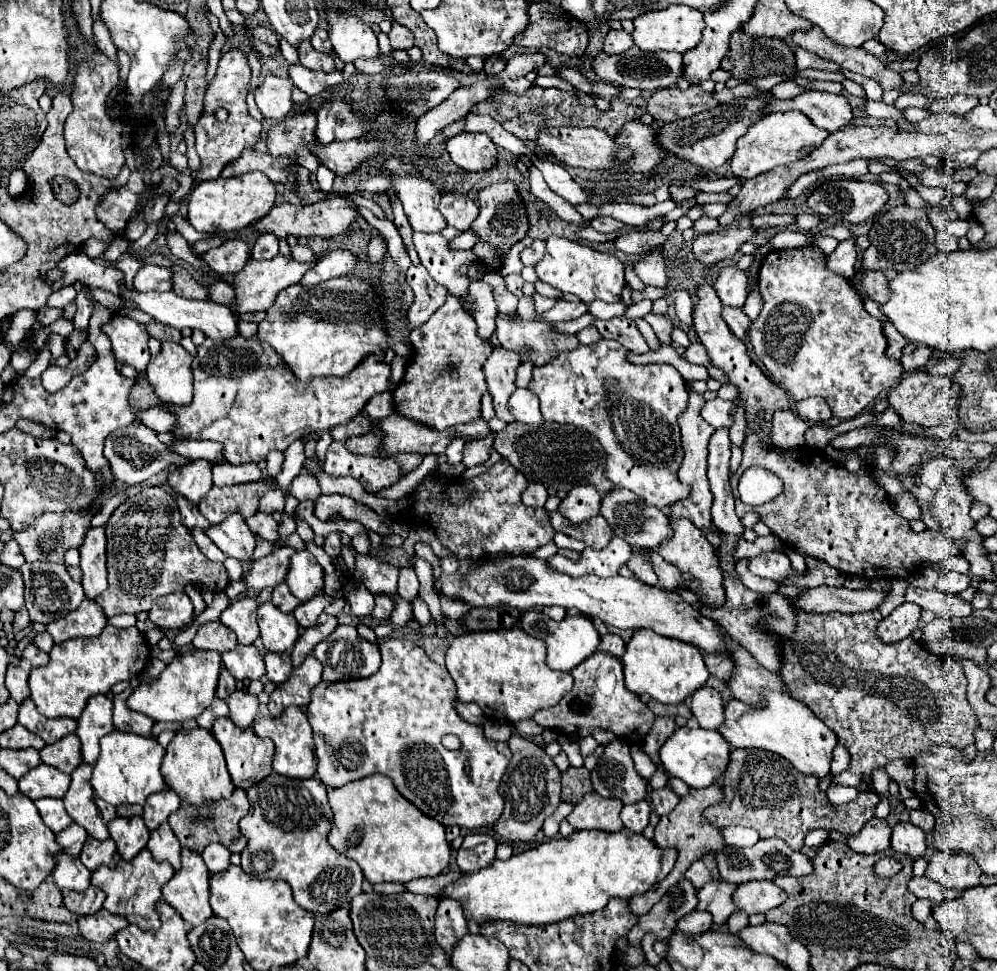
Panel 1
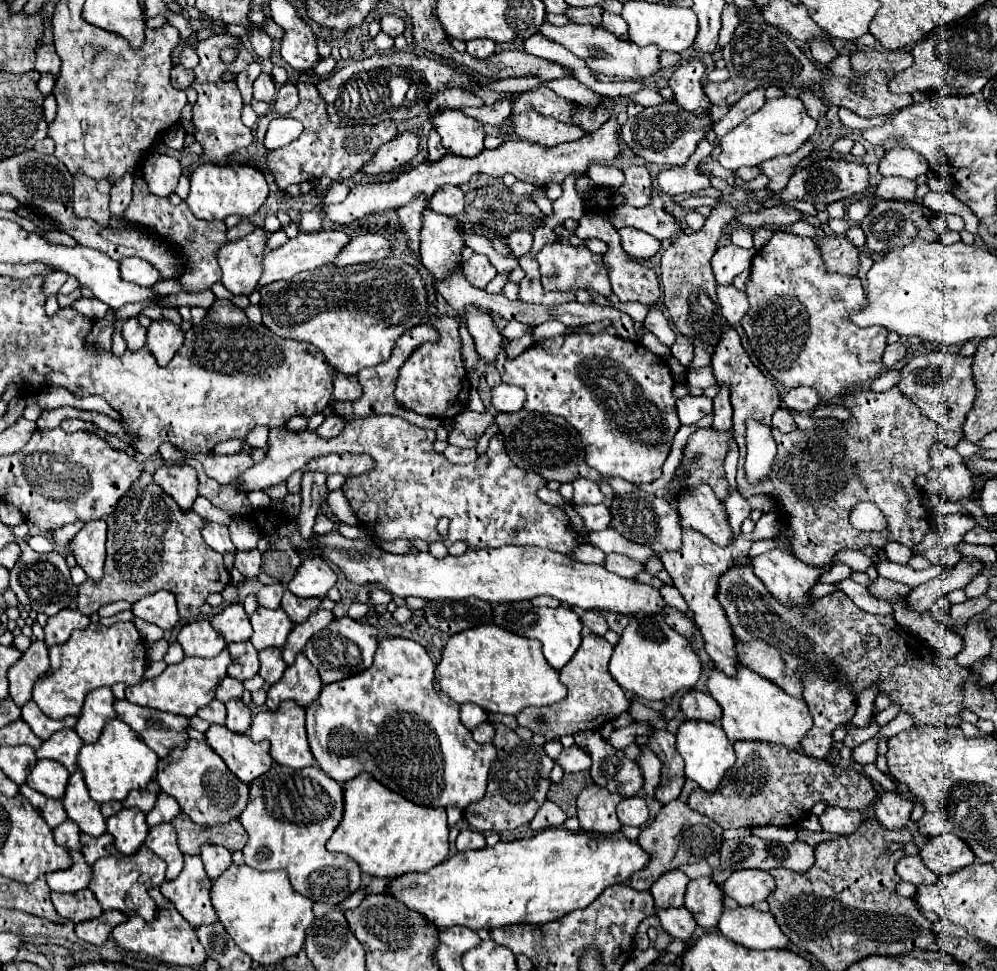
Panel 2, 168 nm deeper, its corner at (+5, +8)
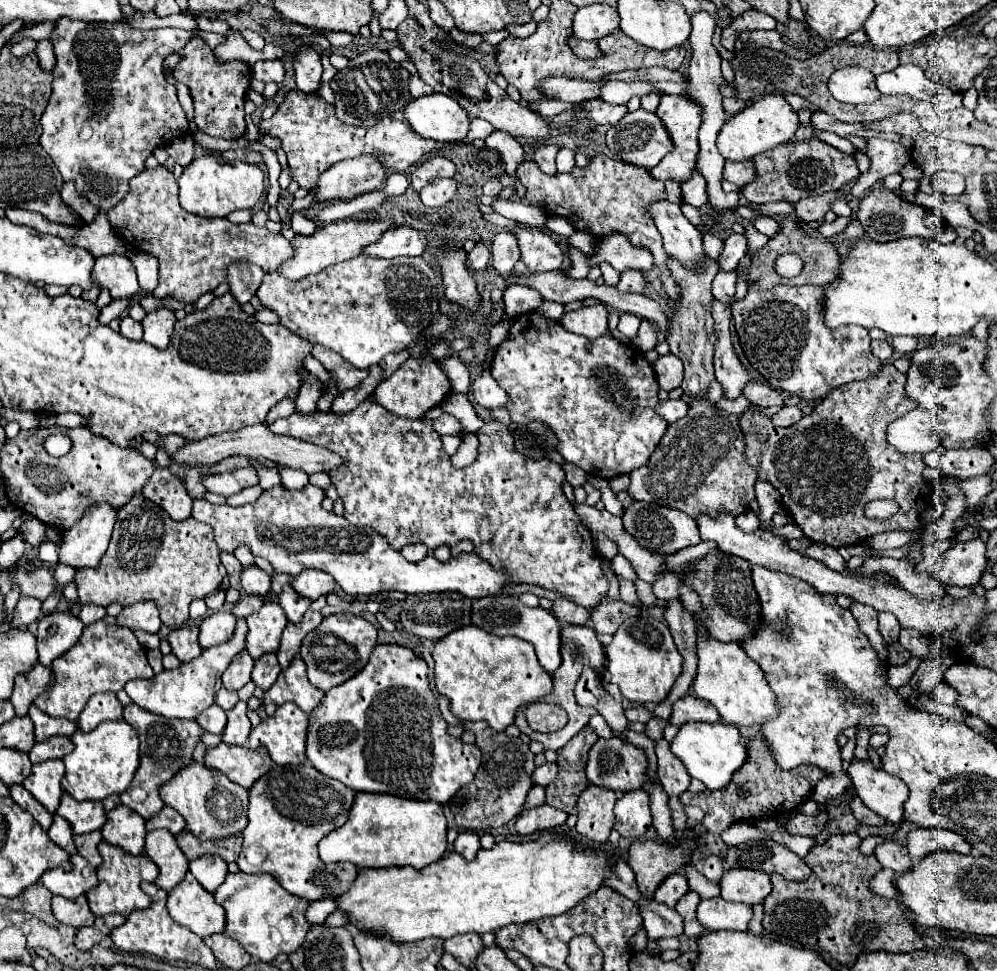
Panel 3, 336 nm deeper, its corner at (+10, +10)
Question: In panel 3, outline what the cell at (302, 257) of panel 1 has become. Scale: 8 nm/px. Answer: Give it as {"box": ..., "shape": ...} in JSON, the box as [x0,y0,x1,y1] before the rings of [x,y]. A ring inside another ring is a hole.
{"box":[107,166,293,304],"shape":[[[163,166],[157,170],[143,170],[131,178],[127,196],[113,206],[107,216],[113,230],[159,260],[159,286],[153,290],[155,298],[171,296],[185,304],[193,304],[201,294],[225,282],[225,268],[231,262],[247,260],[261,266],[265,272],[275,272],[279,264],[293,254],[289,240],[281,234],[255,224],[231,224],[227,218],[201,218],[185,212],[177,202],[177,182]]]}

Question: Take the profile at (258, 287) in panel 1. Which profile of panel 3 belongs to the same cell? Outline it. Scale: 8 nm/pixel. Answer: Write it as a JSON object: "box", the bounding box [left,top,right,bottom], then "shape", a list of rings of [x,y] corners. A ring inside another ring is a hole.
{"box":[277,220,393,280],"shape":[[[339,220],[333,224],[325,224],[319,230],[315,230],[309,236],[301,236],[295,234],[295,238],[291,240],[291,248],[295,250],[295,254],[283,262],[283,266],[279,266],[277,274],[289,278],[289,280],[301,280],[309,274],[317,274],[323,268],[343,262],[343,260],[351,260],[355,256],[361,254],[361,248],[365,248],[367,244],[375,242],[385,230],[393,228],[393,224],[389,222],[353,222],[353,220]]]}

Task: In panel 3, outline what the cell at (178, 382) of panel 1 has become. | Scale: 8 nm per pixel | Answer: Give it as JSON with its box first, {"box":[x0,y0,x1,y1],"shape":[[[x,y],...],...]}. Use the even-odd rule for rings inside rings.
{"box":[143,308,175,350],"shape":[[[161,308],[161,310],[155,310],[151,314],[147,314],[143,320],[143,330],[145,330],[145,336],[143,340],[149,342],[151,346],[163,350],[169,346],[169,340],[171,340],[171,334],[173,334],[173,326],[175,326],[175,314],[167,308]]]}

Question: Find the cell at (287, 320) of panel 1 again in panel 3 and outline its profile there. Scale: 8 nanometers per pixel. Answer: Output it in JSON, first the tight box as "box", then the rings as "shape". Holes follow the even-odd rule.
{"box":[257,256,437,370],"shape":[[[359,256],[347,262],[339,262],[335,266],[329,266],[327,270],[301,278],[301,280],[287,280],[275,272],[265,274],[257,298],[261,300],[263,308],[273,310],[279,316],[279,322],[287,326],[291,332],[299,334],[301,338],[309,340],[311,344],[323,344],[325,348],[337,352],[341,358],[351,362],[359,370],[367,370],[369,366],[375,366],[381,362],[385,354],[401,352],[417,342],[421,332],[425,332],[431,326],[431,320],[437,312],[437,274],[435,270],[421,258],[395,258],[395,260],[383,260],[383,258],[371,258],[371,256]]]}

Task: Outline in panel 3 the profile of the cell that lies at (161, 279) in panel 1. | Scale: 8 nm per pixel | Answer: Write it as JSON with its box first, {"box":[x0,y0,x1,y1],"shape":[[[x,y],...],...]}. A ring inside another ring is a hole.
{"box":[93,256,139,298],"shape":[[[101,256],[95,260],[93,268],[93,280],[109,290],[113,298],[125,298],[139,292],[135,266],[127,256]]]}

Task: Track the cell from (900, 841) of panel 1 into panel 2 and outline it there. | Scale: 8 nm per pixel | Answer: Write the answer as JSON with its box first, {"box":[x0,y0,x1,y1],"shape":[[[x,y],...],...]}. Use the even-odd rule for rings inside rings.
{"box":[874,790,912,828],"shape":[[[882,790],[874,804],[876,820],[880,820],[880,824],[884,824],[886,828],[904,828],[906,822],[910,820],[910,812],[912,802],[900,796],[898,792],[890,790]]]}

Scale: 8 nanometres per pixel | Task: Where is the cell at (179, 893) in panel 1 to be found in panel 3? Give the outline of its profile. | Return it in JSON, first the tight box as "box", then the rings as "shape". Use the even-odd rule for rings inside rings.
{"box":[167,872,225,938],"shape":[[[187,872],[179,886],[169,892],[167,908],[181,926],[189,928],[201,938],[223,932],[225,910],[213,900],[213,894],[207,894],[207,890],[203,890],[203,886],[191,878],[191,872]]]}

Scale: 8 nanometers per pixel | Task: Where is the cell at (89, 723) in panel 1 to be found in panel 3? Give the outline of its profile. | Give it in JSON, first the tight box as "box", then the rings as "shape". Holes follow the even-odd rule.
{"box":[77,694,123,732],"shape":[[[97,694],[95,698],[89,698],[87,706],[83,708],[77,726],[83,732],[91,732],[95,730],[101,722],[107,720],[121,720],[123,712],[123,704],[117,700],[115,694]]]}

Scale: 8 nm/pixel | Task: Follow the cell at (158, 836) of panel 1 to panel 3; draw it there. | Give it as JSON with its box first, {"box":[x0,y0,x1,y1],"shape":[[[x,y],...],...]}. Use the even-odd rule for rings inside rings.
{"box":[145,830,189,892],"shape":[[[169,830],[147,832],[145,854],[159,866],[161,872],[155,884],[165,892],[177,886],[183,880],[185,872],[189,870],[189,860],[183,858],[183,852],[179,850],[175,836]]]}

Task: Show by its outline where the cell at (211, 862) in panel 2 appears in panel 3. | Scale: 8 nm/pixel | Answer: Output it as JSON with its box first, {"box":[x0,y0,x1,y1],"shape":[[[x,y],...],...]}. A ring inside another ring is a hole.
{"box":[189,854,227,892],"shape":[[[203,854],[203,858],[189,862],[189,872],[205,890],[215,892],[227,876],[227,864],[223,862],[223,858],[215,858],[215,854]]]}

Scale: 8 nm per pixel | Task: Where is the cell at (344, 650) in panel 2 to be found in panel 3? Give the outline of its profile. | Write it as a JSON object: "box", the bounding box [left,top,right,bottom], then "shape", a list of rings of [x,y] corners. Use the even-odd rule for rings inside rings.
{"box":[299,612,377,692],"shape":[[[339,612],[339,614],[331,614],[327,618],[323,618],[323,622],[311,634],[307,634],[299,656],[307,664],[309,682],[315,688],[327,692],[329,688],[339,686],[345,680],[349,680],[351,676],[355,676],[357,672],[361,672],[365,668],[375,644],[377,644],[377,628],[371,622],[367,622],[365,618],[355,616],[355,614]]]}

